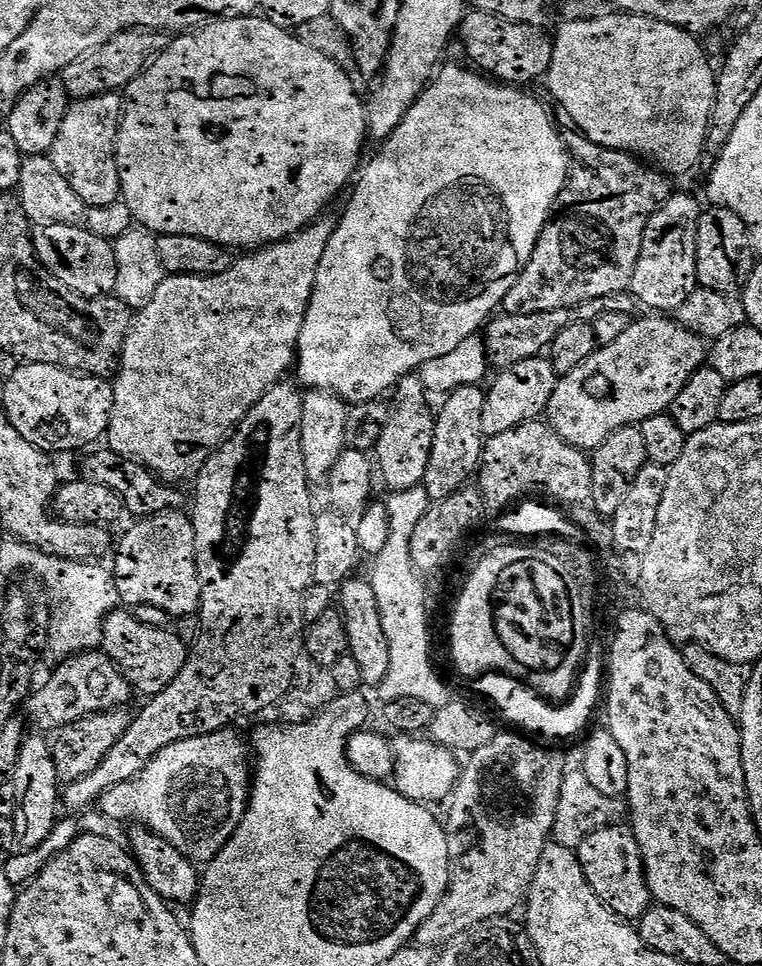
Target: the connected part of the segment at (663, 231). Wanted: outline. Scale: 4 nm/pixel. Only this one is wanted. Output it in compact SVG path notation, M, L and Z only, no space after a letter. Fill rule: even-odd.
M673 194L648 217L644 228L644 245L634 270L631 295L645 309L672 314L696 291L698 281L699 230L702 207L692 196Z

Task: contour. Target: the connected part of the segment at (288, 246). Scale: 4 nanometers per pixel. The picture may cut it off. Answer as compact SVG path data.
M321 218L314 224L308 225L303 232L297 232L286 240L277 244L270 244L263 248L249 251L239 260L233 259L232 265L224 273L215 273L213 276L197 275L165 275L164 281L158 286L154 298L139 309L128 337L124 343L124 353L120 356L120 366L114 376L114 410L112 421L106 433L106 444L112 447L112 456L121 460L134 460L145 469L151 470L161 481L176 482L172 480L188 480L199 476L204 464L213 452L243 425L248 412L254 405L261 403L267 397L269 388L276 387L285 379L288 371L293 371L298 360L300 335L302 326L306 322L306 314L310 306L310 298L314 294L316 285L316 268L322 262L324 248L332 237L333 221Z

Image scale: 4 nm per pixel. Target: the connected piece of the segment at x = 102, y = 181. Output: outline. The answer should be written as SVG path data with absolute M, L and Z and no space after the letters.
M114 92L72 100L51 150L52 165L70 186L74 186L74 194L78 194L88 208L110 206L121 199L122 181L116 146L120 141L120 123L124 121L125 107L125 97Z

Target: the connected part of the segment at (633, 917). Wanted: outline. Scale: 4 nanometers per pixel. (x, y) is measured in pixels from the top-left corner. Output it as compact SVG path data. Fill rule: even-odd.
M613 822L591 832L579 848L575 849L575 854L586 874L586 882L590 882L590 890L594 890L600 901L623 920L636 922L647 914L654 901L646 882L638 838L631 826L620 823Z

